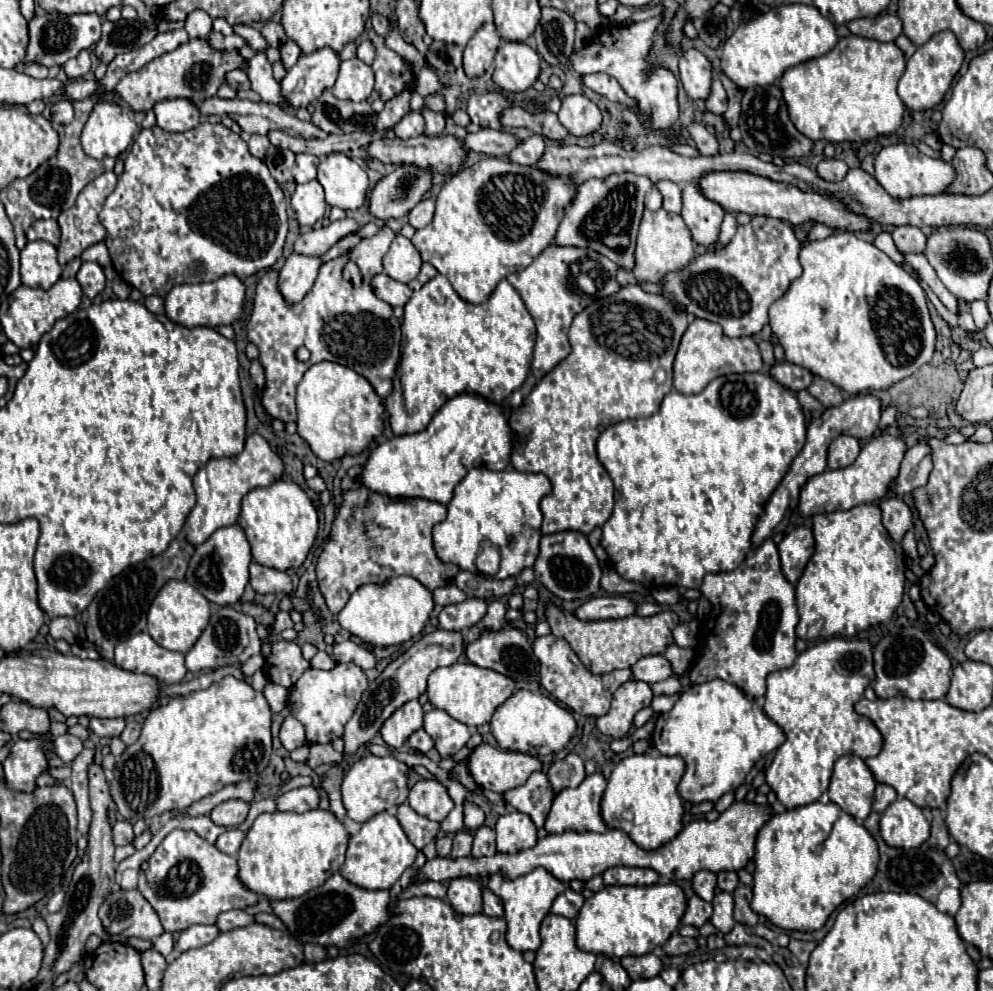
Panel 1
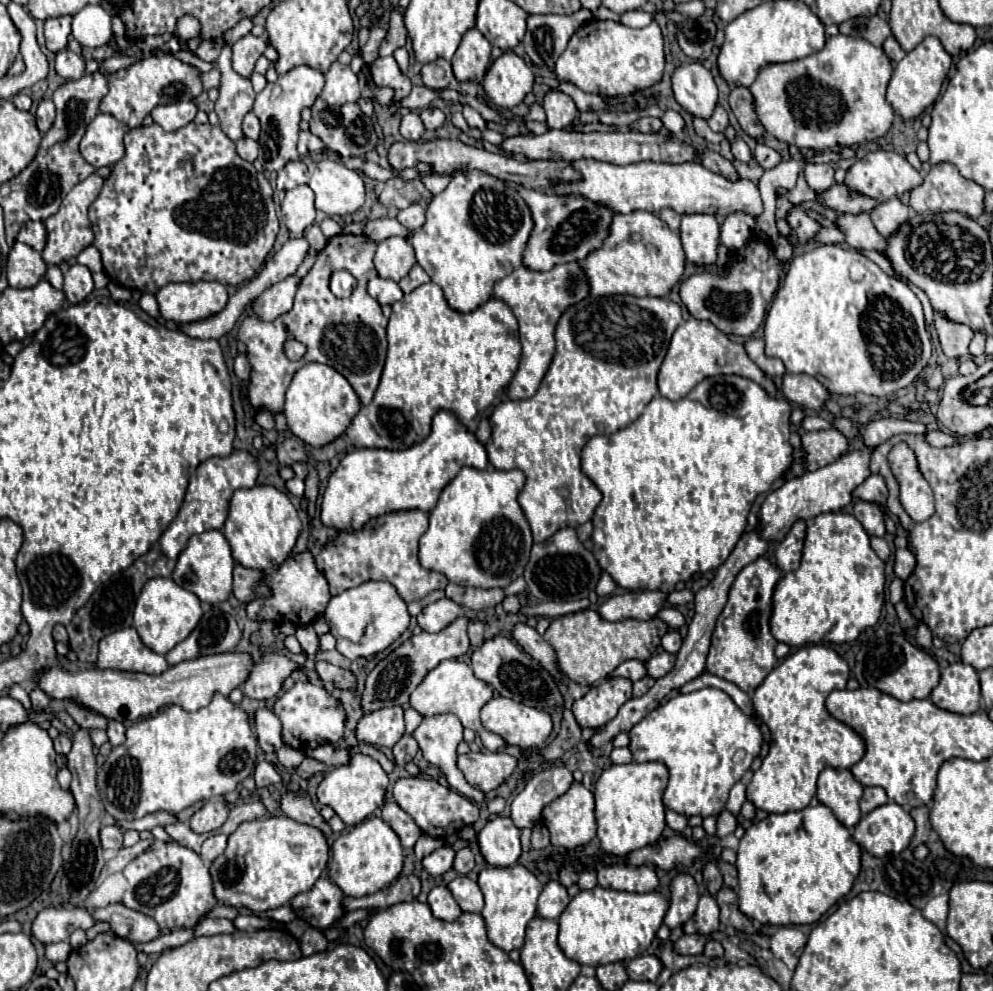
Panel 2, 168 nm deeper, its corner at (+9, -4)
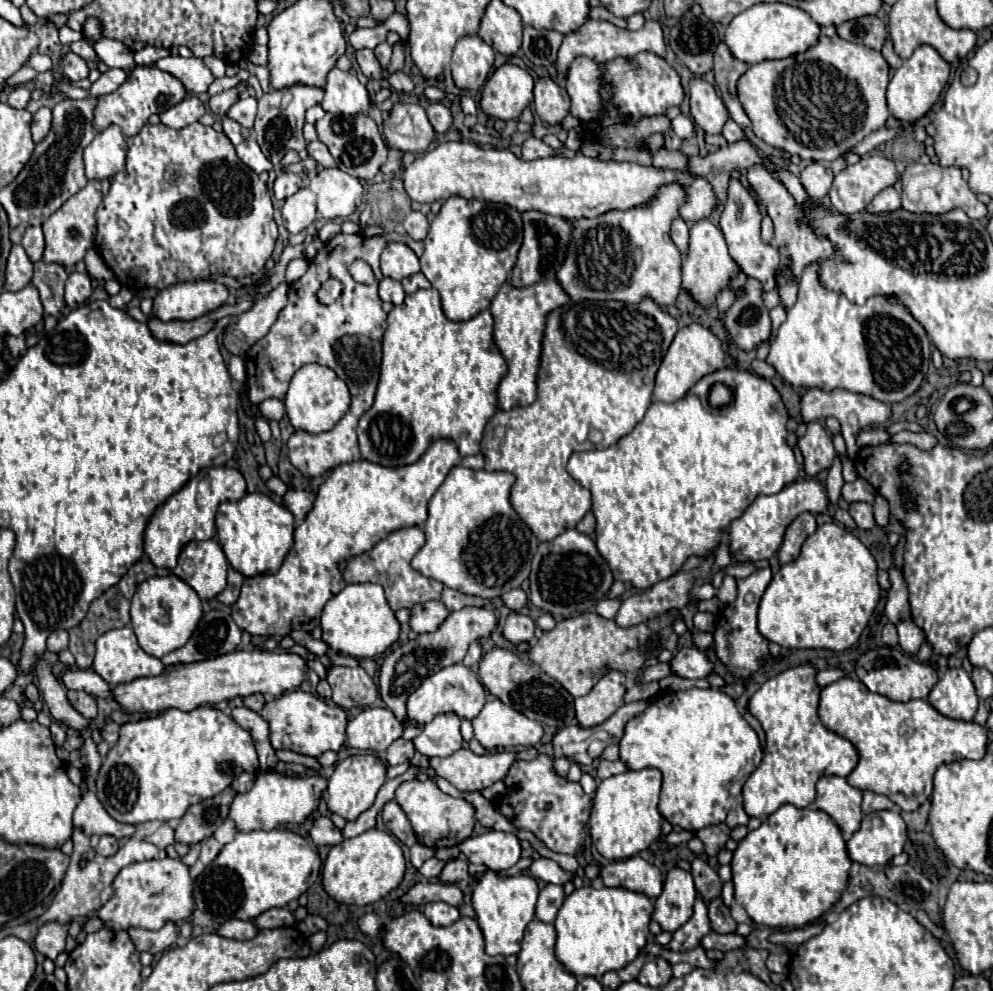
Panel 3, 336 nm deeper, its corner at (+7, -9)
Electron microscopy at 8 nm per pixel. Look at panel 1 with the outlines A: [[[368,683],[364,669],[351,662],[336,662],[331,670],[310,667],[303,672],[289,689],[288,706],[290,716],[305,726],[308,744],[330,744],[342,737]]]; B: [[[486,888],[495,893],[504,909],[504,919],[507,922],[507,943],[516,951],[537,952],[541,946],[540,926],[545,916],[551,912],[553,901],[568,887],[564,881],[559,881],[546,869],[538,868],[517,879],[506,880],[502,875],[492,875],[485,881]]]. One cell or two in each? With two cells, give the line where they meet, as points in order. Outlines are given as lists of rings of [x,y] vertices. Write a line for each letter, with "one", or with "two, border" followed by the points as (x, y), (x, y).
A: one
B: one

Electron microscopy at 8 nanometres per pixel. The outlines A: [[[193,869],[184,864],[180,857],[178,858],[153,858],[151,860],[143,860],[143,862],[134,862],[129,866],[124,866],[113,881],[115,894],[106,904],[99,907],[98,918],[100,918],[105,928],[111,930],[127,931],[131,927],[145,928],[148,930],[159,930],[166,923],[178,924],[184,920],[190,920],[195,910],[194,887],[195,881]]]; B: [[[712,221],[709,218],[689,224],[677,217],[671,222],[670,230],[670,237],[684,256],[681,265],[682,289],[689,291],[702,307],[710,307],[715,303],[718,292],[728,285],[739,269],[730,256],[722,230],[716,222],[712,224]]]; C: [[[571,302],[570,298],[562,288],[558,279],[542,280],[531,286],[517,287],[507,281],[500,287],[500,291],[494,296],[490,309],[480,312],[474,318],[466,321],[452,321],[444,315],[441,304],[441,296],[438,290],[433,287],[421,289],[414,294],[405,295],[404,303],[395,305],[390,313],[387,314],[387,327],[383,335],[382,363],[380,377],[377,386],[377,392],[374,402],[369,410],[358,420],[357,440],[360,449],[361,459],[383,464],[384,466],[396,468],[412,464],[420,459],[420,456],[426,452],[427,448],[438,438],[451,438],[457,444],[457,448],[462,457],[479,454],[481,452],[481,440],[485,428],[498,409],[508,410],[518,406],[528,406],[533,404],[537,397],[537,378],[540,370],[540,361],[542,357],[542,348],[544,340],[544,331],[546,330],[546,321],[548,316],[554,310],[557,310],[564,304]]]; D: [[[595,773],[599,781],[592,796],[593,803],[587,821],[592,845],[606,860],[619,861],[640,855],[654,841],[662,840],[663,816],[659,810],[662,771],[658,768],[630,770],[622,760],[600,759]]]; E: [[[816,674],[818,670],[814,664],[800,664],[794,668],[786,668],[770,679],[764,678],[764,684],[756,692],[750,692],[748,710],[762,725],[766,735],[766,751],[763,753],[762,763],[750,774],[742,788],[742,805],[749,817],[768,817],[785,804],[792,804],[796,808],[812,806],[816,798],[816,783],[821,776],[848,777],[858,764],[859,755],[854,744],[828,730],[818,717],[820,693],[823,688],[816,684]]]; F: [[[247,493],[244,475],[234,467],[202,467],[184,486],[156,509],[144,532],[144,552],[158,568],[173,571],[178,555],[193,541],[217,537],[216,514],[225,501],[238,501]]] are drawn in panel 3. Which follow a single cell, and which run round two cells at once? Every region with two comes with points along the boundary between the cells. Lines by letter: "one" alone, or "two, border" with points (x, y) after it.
A: one
B: two, border (690, 224), (688, 227), (688, 247), (684, 256)
C: two, border (489, 309), (494, 320), (493, 339), (507, 366), (507, 371), (497, 386), (499, 408)
D: two, border (629, 769), (614, 774), (599, 781)
E: one
F: one

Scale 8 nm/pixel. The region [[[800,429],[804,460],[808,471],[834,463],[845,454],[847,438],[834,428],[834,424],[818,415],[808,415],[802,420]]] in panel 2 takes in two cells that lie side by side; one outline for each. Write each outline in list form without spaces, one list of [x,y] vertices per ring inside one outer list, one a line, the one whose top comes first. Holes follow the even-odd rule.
[[[808,415],[802,420],[800,429],[805,432],[818,431],[818,430],[829,430],[834,428],[834,424],[826,419],[822,419],[818,415]]]
[[[836,428],[818,431],[800,431],[804,460],[808,471],[834,463],[845,454],[847,438]]]

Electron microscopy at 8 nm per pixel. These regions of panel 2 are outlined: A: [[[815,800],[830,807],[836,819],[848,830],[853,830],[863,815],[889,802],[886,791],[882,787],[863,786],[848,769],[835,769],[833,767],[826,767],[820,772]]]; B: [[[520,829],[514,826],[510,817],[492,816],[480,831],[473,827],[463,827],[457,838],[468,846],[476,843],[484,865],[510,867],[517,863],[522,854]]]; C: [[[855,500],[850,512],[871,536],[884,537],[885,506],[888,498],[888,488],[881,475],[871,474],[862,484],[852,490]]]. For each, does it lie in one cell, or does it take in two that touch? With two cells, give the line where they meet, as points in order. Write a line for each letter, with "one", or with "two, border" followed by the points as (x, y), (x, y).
A: two, border (864, 786), (858, 802), (859, 809), (863, 814)
B: one
C: two, border (855, 500), (867, 500), (884, 509)

